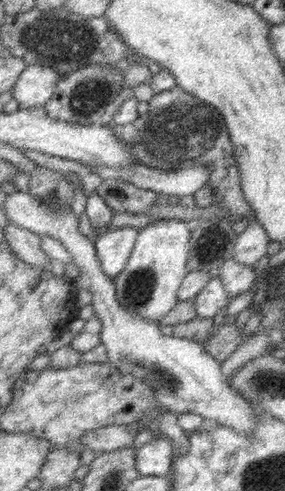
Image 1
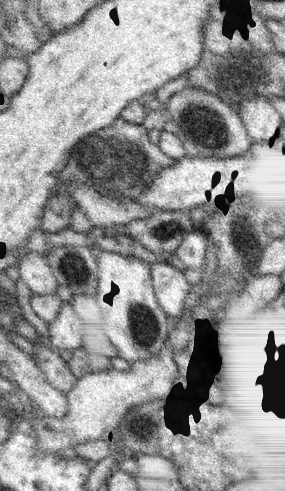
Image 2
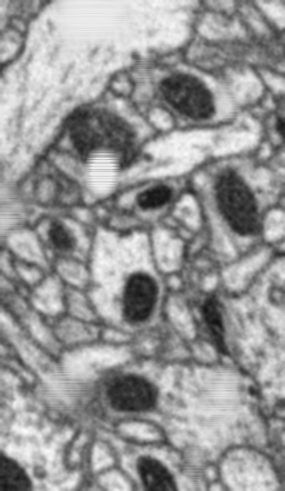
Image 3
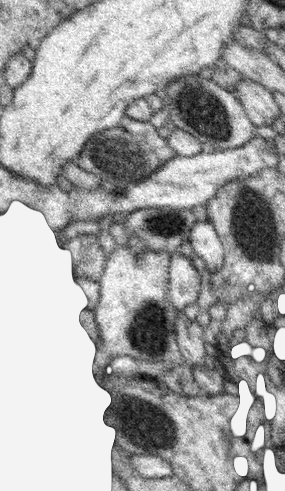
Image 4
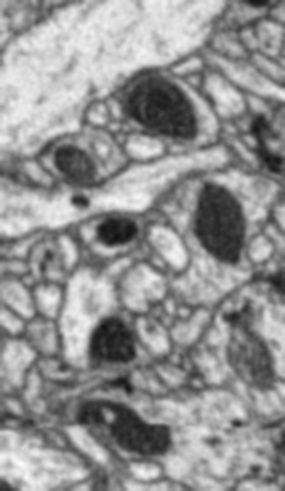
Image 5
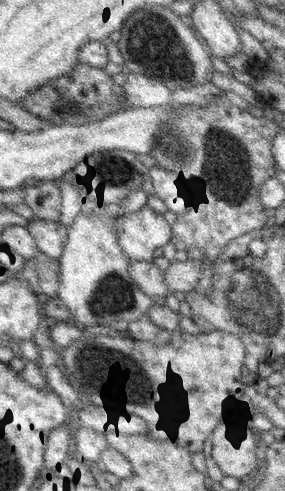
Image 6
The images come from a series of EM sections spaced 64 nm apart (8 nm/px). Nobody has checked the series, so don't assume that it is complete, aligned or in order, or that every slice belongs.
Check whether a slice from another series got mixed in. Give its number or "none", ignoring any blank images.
none

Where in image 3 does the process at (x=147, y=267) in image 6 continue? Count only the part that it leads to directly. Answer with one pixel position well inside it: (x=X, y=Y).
(x=177, y=306)

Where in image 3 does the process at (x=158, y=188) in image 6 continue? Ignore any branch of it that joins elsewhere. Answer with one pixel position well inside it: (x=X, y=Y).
(x=188, y=210)

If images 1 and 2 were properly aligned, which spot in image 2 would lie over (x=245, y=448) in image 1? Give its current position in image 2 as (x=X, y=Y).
(x=31, y=482)

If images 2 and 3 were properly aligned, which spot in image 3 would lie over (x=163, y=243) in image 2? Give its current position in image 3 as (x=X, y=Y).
(x=160, y=207)

